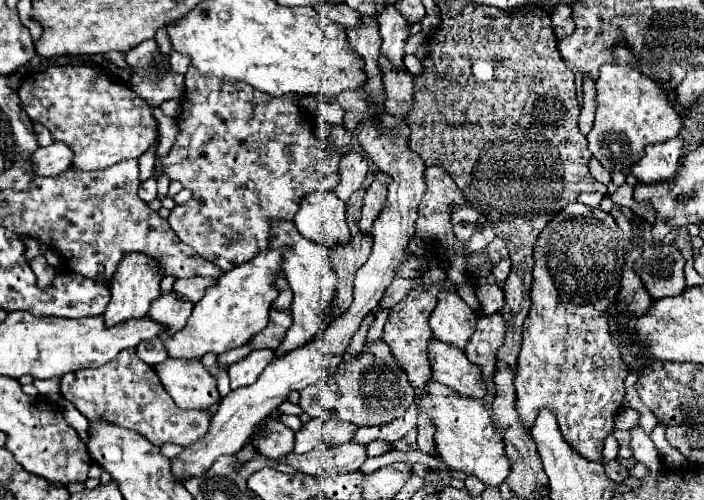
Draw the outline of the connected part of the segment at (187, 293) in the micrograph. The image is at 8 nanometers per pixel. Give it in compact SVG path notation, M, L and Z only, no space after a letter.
M187 278L187 280L177 280L173 290L177 294L183 294L185 298L189 298L193 304L197 304L203 298L205 290L215 284L217 284L215 278Z

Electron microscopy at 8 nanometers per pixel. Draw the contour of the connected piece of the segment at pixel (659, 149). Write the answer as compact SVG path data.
M681 136L649 144L645 148L645 156L633 166L633 174L643 184L655 184L655 182L669 180L679 168L681 154L683 154Z

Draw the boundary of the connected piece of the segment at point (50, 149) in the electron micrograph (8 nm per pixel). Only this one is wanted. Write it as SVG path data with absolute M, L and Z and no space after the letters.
M53 142L51 146L37 148L31 154L33 172L39 176L55 176L67 170L69 164L71 164L71 150L67 150L67 146L63 146L61 142Z

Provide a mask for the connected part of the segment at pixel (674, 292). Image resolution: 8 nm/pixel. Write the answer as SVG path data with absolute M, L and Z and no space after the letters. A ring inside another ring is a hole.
M645 244L633 270L647 292L659 300L665 296L679 296L685 290L683 266L685 258L675 246Z

